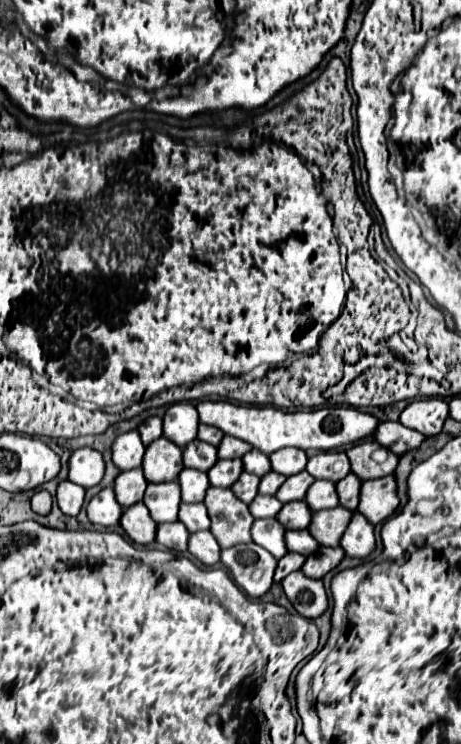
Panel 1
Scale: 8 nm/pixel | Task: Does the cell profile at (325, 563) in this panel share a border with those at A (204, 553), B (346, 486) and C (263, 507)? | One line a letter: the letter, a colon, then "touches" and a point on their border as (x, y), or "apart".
A: apart
B: apart
C: apart

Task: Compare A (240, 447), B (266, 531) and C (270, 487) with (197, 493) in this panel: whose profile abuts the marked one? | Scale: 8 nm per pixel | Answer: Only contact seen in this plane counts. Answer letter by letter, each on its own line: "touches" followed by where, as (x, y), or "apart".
A: apart
B: apart
C: apart

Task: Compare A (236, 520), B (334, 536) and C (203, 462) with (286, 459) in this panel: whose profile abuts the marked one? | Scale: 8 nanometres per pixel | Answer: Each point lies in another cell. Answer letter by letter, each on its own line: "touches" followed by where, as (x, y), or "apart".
A: apart
B: apart
C: apart

